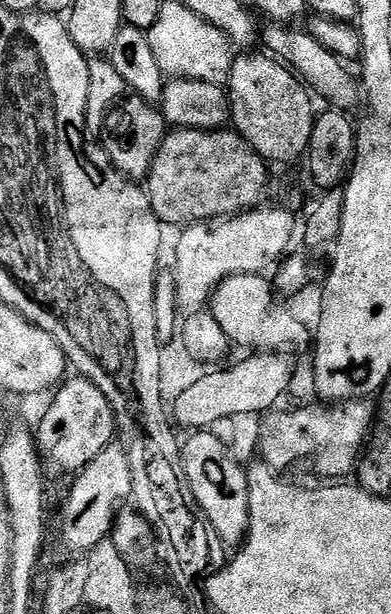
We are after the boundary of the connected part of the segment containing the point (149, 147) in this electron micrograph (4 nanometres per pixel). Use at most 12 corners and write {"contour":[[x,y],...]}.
{"contour":[[128,94],[107,111],[101,147],[143,182],[169,125]]}

